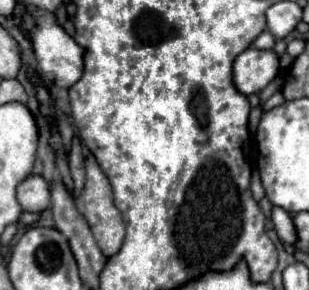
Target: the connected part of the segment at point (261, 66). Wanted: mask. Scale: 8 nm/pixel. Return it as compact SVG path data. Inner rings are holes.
M248 48L234 60L234 84L246 96L258 94L276 78L278 70L280 60L274 50Z

